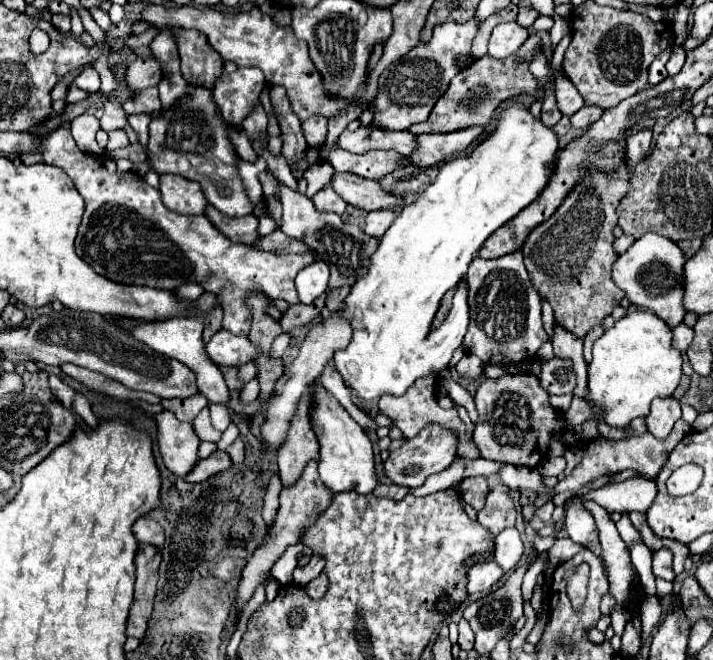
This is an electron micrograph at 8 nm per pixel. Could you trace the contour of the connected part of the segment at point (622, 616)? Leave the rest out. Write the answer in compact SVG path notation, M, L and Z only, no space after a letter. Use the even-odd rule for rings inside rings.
M615 606L611 612L611 626L617 636L623 636L627 620L629 620L629 612L625 612L625 608L621 608L621 606Z

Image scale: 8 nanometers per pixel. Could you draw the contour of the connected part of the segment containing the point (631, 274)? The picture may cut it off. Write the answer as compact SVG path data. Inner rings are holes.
M647 232L625 254L621 254L615 260L613 282L627 294L627 298L635 306L657 312L657 316L673 328L673 326L681 324L687 314L687 310L683 306L683 294L685 294L683 266L685 266L685 260L687 260L687 256L673 240L659 236L655 232Z

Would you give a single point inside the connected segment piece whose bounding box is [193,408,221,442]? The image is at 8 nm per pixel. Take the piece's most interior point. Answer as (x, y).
(203, 427)

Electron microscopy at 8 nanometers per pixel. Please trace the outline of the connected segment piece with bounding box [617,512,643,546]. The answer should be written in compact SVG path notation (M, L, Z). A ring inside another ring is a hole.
M627 512L623 513L621 520L617 522L617 530L619 530L619 534L621 534L621 538L623 538L623 542L625 542L627 546L633 546L633 544L637 544L637 542L643 542L641 534L639 534L637 528L631 524Z

